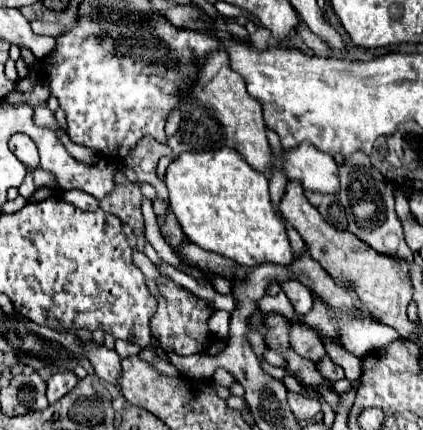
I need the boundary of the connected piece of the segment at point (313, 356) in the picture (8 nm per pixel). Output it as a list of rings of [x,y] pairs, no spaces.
[[[288,320],[288,330],[290,330],[290,344],[296,354],[308,360],[320,360],[322,356],[326,356],[326,350],[316,332],[306,328],[304,323]]]

